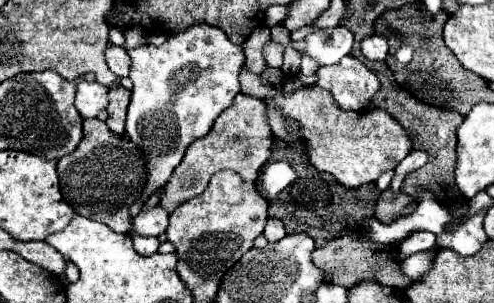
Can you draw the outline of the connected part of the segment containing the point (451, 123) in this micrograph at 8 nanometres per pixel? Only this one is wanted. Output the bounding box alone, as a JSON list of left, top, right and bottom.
[370,63,464,209]

